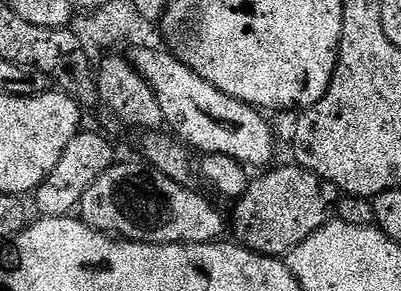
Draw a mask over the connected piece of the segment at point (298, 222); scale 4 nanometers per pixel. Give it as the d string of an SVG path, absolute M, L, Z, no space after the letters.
M290 166L266 171L250 183L233 208L232 239L243 248L260 256L288 257L311 234L315 234L331 219L331 200L325 181L305 168Z

